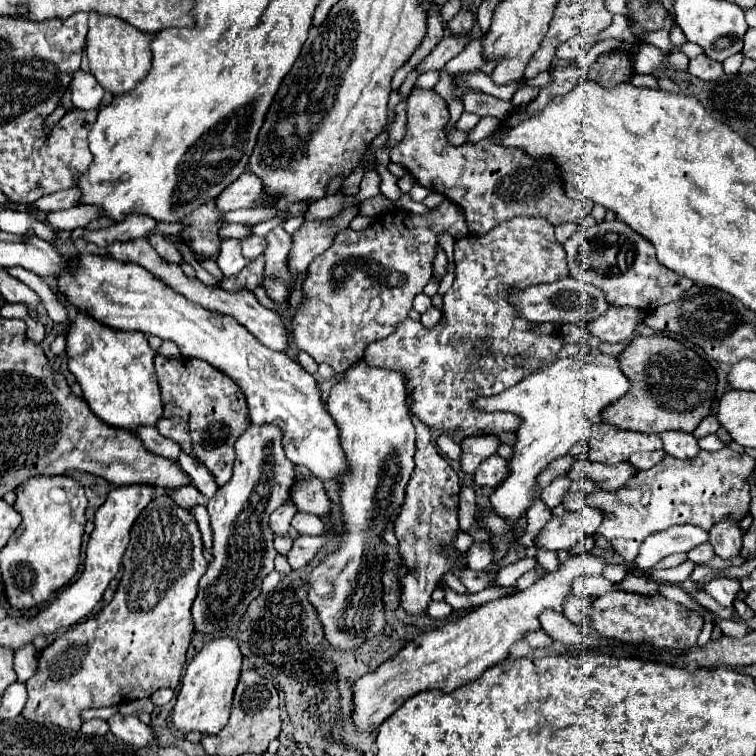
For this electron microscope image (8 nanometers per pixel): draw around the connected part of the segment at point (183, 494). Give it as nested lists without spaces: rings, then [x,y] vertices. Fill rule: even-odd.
[[[192,484],[180,486],[180,488],[172,488],[172,490],[168,490],[168,496],[174,498],[176,504],[186,508],[186,510],[192,510],[192,506],[202,502],[202,494]]]

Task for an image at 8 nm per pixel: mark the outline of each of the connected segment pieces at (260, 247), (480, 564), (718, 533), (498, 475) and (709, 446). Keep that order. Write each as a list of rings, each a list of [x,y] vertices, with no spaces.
[[[250,236],[242,240],[242,256],[246,260],[254,260],[266,250],[266,240],[262,236]]]
[[[474,542],[474,546],[466,552],[466,556],[468,556],[468,568],[472,568],[472,570],[476,570],[476,572],[480,572],[480,570],[486,570],[490,564],[492,564],[492,560],[494,560],[494,554],[492,554],[492,548],[488,546],[488,544],[478,544],[478,542]]]
[[[720,520],[710,528],[710,544],[714,546],[714,552],[724,558],[724,560],[732,560],[738,556],[740,548],[742,548],[742,528],[740,528],[740,520]]]
[[[490,456],[490,460],[484,460],[474,474],[474,482],[482,484],[482,482],[494,482],[490,486],[496,486],[496,482],[502,482],[508,476],[508,462],[500,456]]]
[[[710,434],[710,436],[704,436],[698,440],[698,446],[702,450],[720,450],[722,446],[726,446],[724,442],[720,442],[720,438],[716,434]]]

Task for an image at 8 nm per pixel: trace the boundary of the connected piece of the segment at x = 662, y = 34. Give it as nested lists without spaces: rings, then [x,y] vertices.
[[[661,29],[658,31],[650,32],[645,34],[645,39],[647,42],[658,47],[665,53],[670,53],[673,51],[673,45],[669,38],[669,32],[667,30]]]

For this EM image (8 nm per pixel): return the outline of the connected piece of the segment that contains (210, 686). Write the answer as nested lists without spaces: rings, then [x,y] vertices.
[[[220,638],[204,644],[204,648],[192,658],[188,664],[182,688],[172,712],[172,722],[182,732],[200,732],[200,734],[214,734],[220,732],[230,716],[230,706],[234,698],[234,690],[242,670],[242,652],[240,642],[234,638]]]

